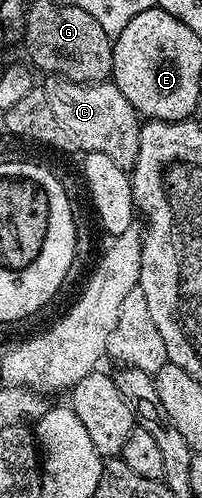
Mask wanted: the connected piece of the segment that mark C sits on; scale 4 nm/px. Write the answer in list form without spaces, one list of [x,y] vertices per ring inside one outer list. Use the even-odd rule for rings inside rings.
[[[50,76],[44,85],[48,98],[48,106],[52,106],[52,114],[56,114],[56,122],[72,134],[75,145],[83,153],[95,152],[108,154],[116,166],[127,170],[133,169],[138,153],[138,129],[140,117],[133,106],[120,94],[120,90],[112,82],[100,84],[81,84],[65,80],[63,76]]]

